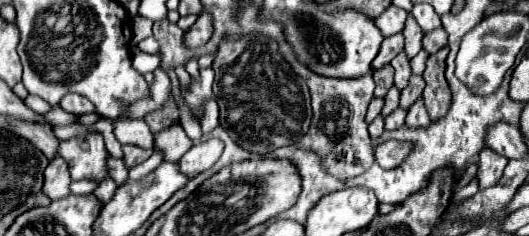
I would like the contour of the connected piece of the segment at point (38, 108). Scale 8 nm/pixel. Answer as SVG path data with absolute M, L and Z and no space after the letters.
M29 94L24 99L24 102L28 108L35 110L35 112L39 112L40 114L46 114L53 109L53 107L50 104L48 104L36 95Z

